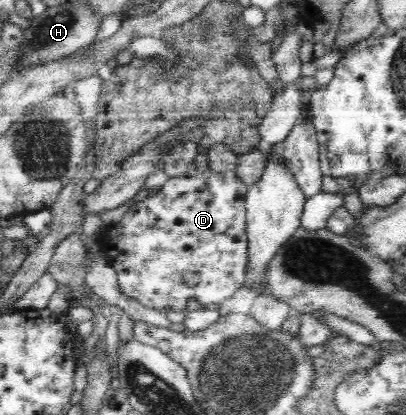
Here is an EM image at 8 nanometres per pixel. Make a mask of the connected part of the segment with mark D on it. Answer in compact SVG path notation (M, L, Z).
M196 167L188 169L186 174L175 176L168 179L168 182L160 188L160 190L152 195L144 195L139 197L136 202L132 203L132 208L126 212L126 216L112 228L108 230L102 240L98 240L104 248L103 253L107 258L108 264L114 270L114 276L117 280L117 288L124 296L132 296L132 300L136 300L143 308L174 308L174 310L184 310L188 306L188 300L200 300L202 304L221 304L230 298L244 282L245 268L247 264L248 243L247 243L247 210L245 207L245 194L247 186L241 184L239 178L233 172L216 173L208 169L207 171L200 172Z

